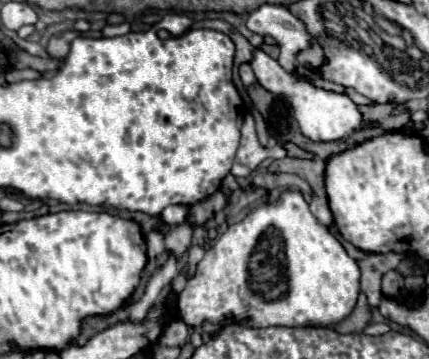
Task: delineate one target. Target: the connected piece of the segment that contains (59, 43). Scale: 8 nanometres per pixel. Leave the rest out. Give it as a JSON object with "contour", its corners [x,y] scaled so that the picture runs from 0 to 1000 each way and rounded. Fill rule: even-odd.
{"contour":[[[152,86],[152,92],[138,92],[138,97],[124,97],[110,120],[110,148],[128,164],[152,164],[152,153],[161,148],[161,125],[166,114],[179,103],[184,92],[179,86]]]}

